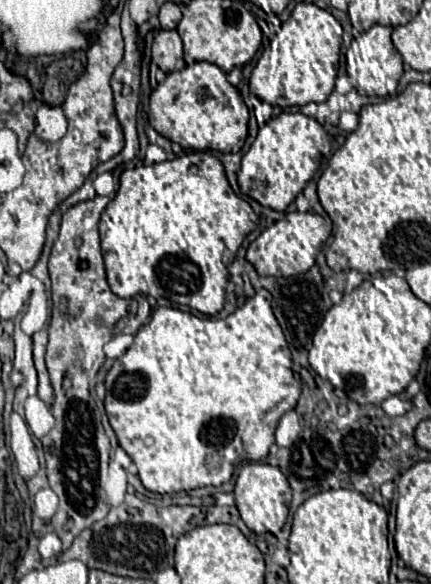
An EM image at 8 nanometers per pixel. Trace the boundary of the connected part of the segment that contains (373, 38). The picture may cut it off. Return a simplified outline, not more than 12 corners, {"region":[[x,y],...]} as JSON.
{"region":[[374,24],[345,54],[362,96],[396,96],[402,56]]}

